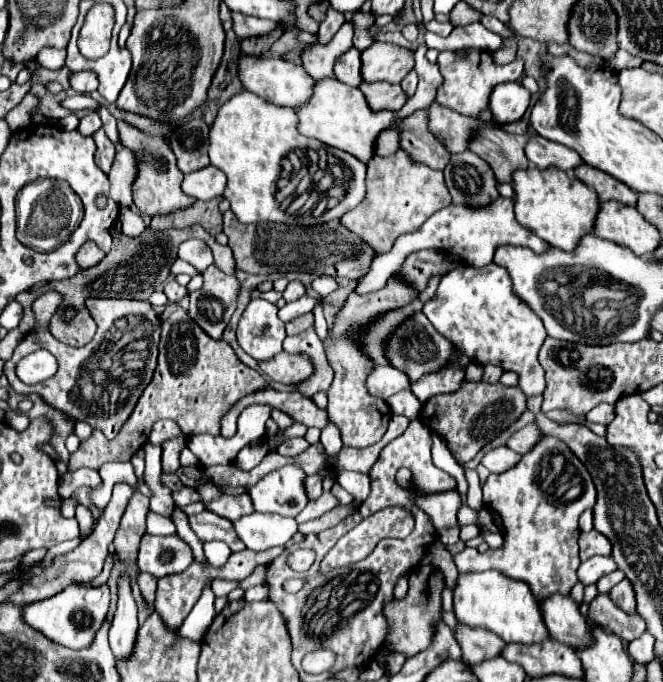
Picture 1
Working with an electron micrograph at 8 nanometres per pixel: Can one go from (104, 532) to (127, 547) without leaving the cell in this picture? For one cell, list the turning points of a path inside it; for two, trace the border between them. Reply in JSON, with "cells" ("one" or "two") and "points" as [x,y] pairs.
{"cells":"two","points":[[113,543],[120,520],[124,515],[124,510],[133,493]]}

